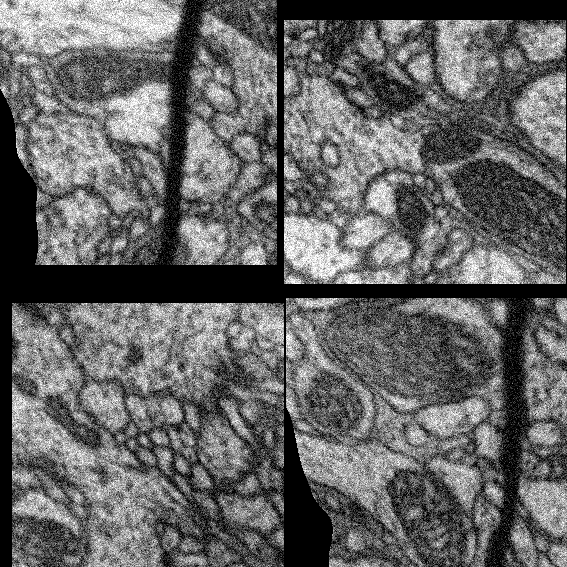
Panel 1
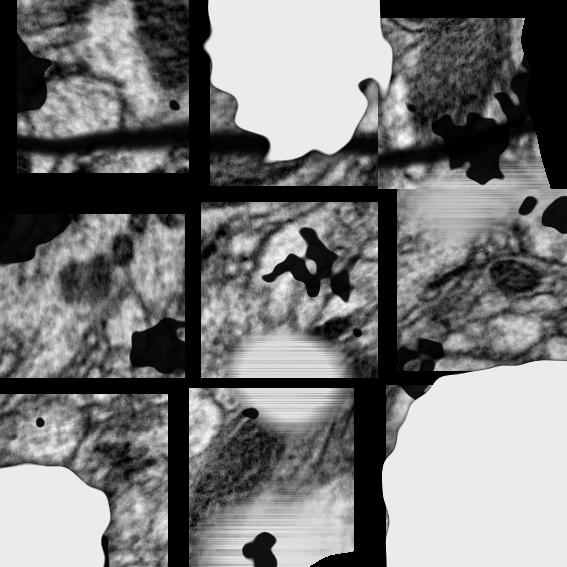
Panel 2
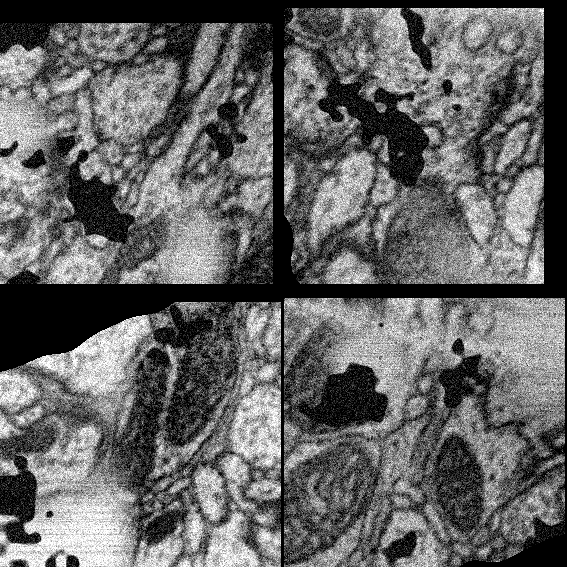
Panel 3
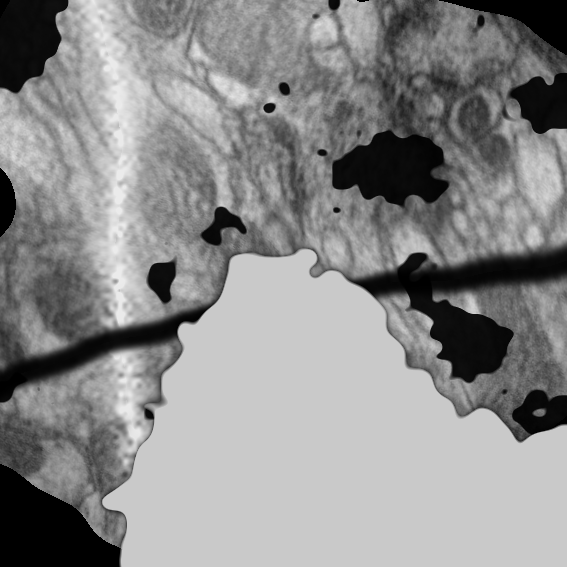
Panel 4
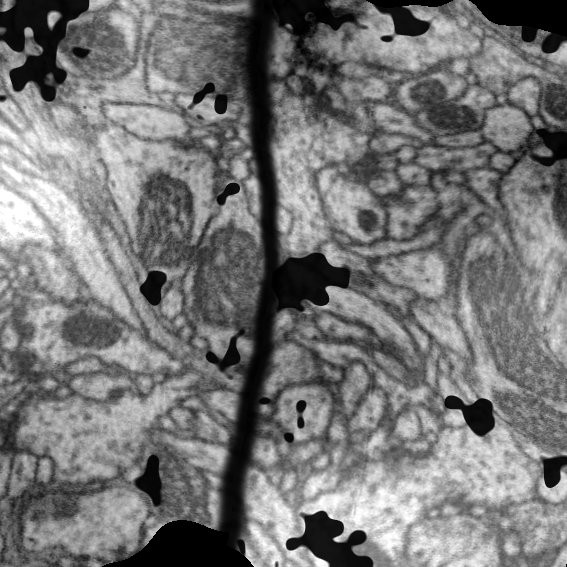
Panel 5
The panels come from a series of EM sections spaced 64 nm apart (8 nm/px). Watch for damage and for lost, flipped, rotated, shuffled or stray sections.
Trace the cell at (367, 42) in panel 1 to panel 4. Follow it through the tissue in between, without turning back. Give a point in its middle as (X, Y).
(504, 185)

